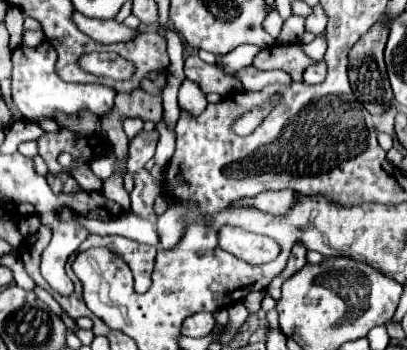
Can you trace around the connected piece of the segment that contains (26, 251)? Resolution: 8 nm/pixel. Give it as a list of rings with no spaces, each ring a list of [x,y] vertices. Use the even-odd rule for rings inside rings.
[[[39,227],[39,231],[33,233],[31,237],[27,237],[27,239],[23,241],[21,249],[19,249],[27,273],[29,273],[29,275],[35,279],[35,283],[37,283],[39,287],[43,287],[45,291],[49,289],[49,285],[43,281],[43,277],[41,277],[41,273],[39,273],[39,261],[41,261],[43,249],[49,245],[50,241],[51,231],[49,231],[47,227]]]

